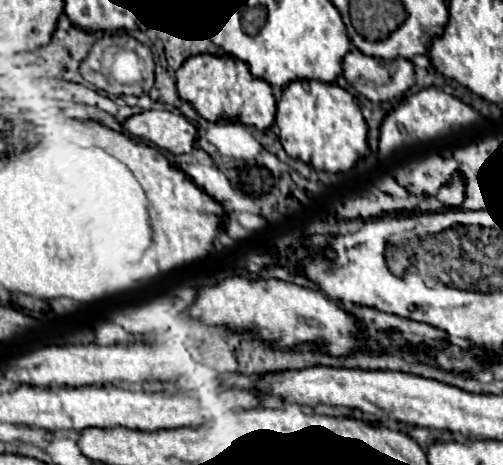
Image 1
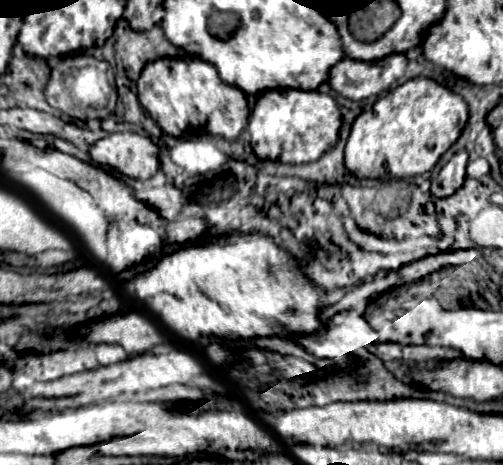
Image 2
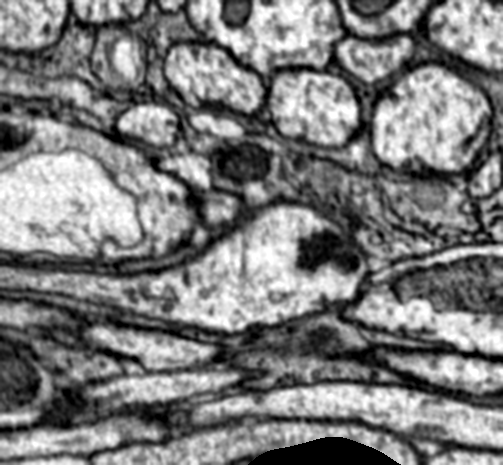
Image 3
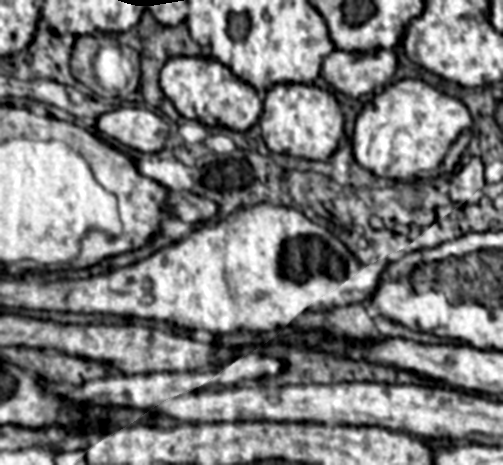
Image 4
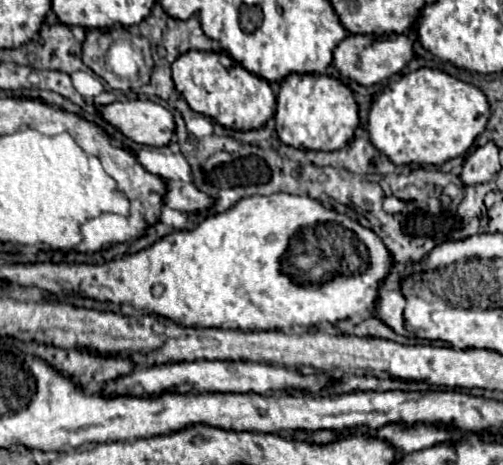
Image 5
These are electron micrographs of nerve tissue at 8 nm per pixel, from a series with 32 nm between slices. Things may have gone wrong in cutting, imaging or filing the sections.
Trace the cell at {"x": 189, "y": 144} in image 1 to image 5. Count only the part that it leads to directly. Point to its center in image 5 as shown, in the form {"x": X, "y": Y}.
{"x": 149, "y": 124}

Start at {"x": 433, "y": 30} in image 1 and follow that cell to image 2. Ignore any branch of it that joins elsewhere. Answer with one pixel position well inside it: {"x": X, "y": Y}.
{"x": 422, "y": 6}

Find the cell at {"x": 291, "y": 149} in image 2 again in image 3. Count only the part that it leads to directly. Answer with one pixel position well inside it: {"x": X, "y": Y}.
{"x": 310, "y": 106}

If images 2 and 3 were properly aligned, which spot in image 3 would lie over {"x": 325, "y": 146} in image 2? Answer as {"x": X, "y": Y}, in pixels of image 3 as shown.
{"x": 349, "y": 130}

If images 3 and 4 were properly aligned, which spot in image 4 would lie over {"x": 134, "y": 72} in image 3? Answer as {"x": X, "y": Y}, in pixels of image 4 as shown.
{"x": 123, "y": 80}

